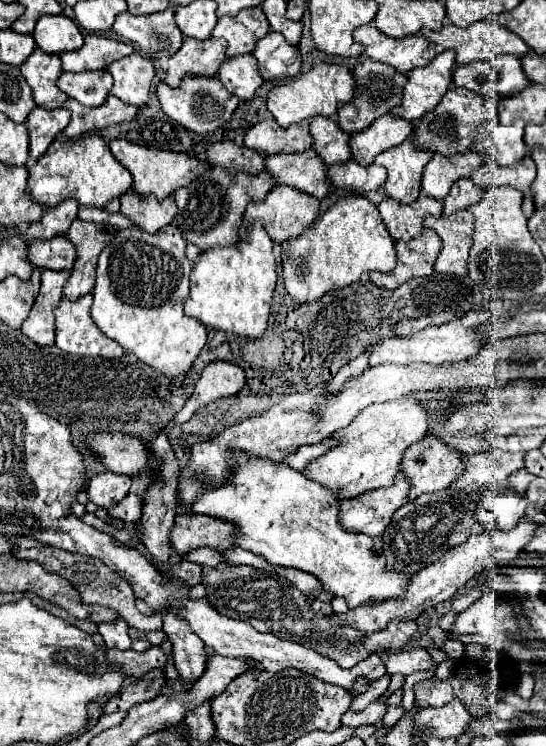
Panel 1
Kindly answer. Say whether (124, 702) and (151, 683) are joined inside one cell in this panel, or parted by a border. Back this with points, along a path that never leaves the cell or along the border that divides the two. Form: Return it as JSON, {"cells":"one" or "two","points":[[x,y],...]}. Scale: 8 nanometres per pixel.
{"cells":"one","points":[[140,694]]}

